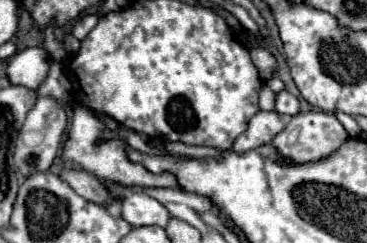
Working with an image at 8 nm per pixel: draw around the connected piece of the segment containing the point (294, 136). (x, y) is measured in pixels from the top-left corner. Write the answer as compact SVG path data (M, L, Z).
M310 111L310 113L298 113L290 117L284 131L274 137L272 145L290 161L318 161L320 157L328 157L328 153L334 153L346 139L348 133L332 113Z

